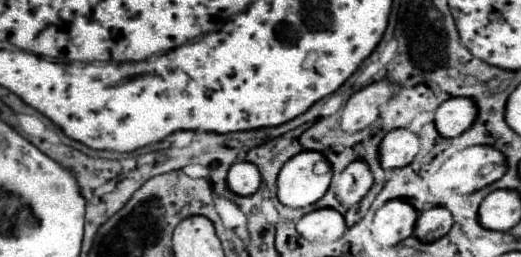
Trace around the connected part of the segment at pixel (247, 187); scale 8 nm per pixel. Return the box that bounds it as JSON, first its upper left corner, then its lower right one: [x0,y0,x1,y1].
[228,161,262,195]

